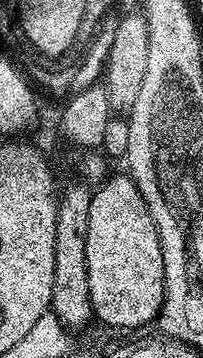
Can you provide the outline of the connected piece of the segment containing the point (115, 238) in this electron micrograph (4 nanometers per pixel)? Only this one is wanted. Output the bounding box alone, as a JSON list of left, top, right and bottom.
[84,173,166,330]

